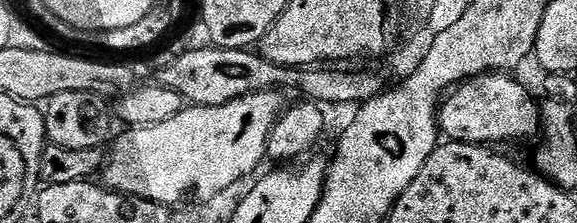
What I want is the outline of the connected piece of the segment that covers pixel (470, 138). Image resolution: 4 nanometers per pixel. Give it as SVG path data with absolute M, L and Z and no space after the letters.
M488 73L466 79L442 100L439 129L456 143L499 145L506 139L527 139L541 131L541 107L535 99L507 73Z

